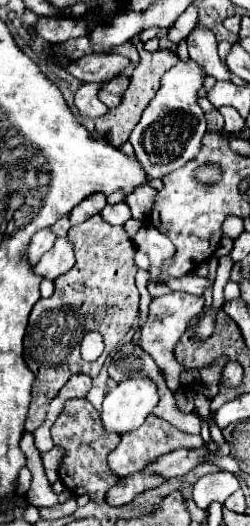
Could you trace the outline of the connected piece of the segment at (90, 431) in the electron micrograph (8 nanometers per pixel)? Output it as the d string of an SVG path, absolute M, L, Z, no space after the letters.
M68 399L64 403L64 411L54 421L50 433L52 433L52 441L58 447L66 449L66 457L58 469L60 481L66 485L66 489L76 496L88 495L95 503L104 503L106 491L118 479L116 475L112 475L106 457L110 451L118 447L120 437L102 429L100 415L88 399Z

